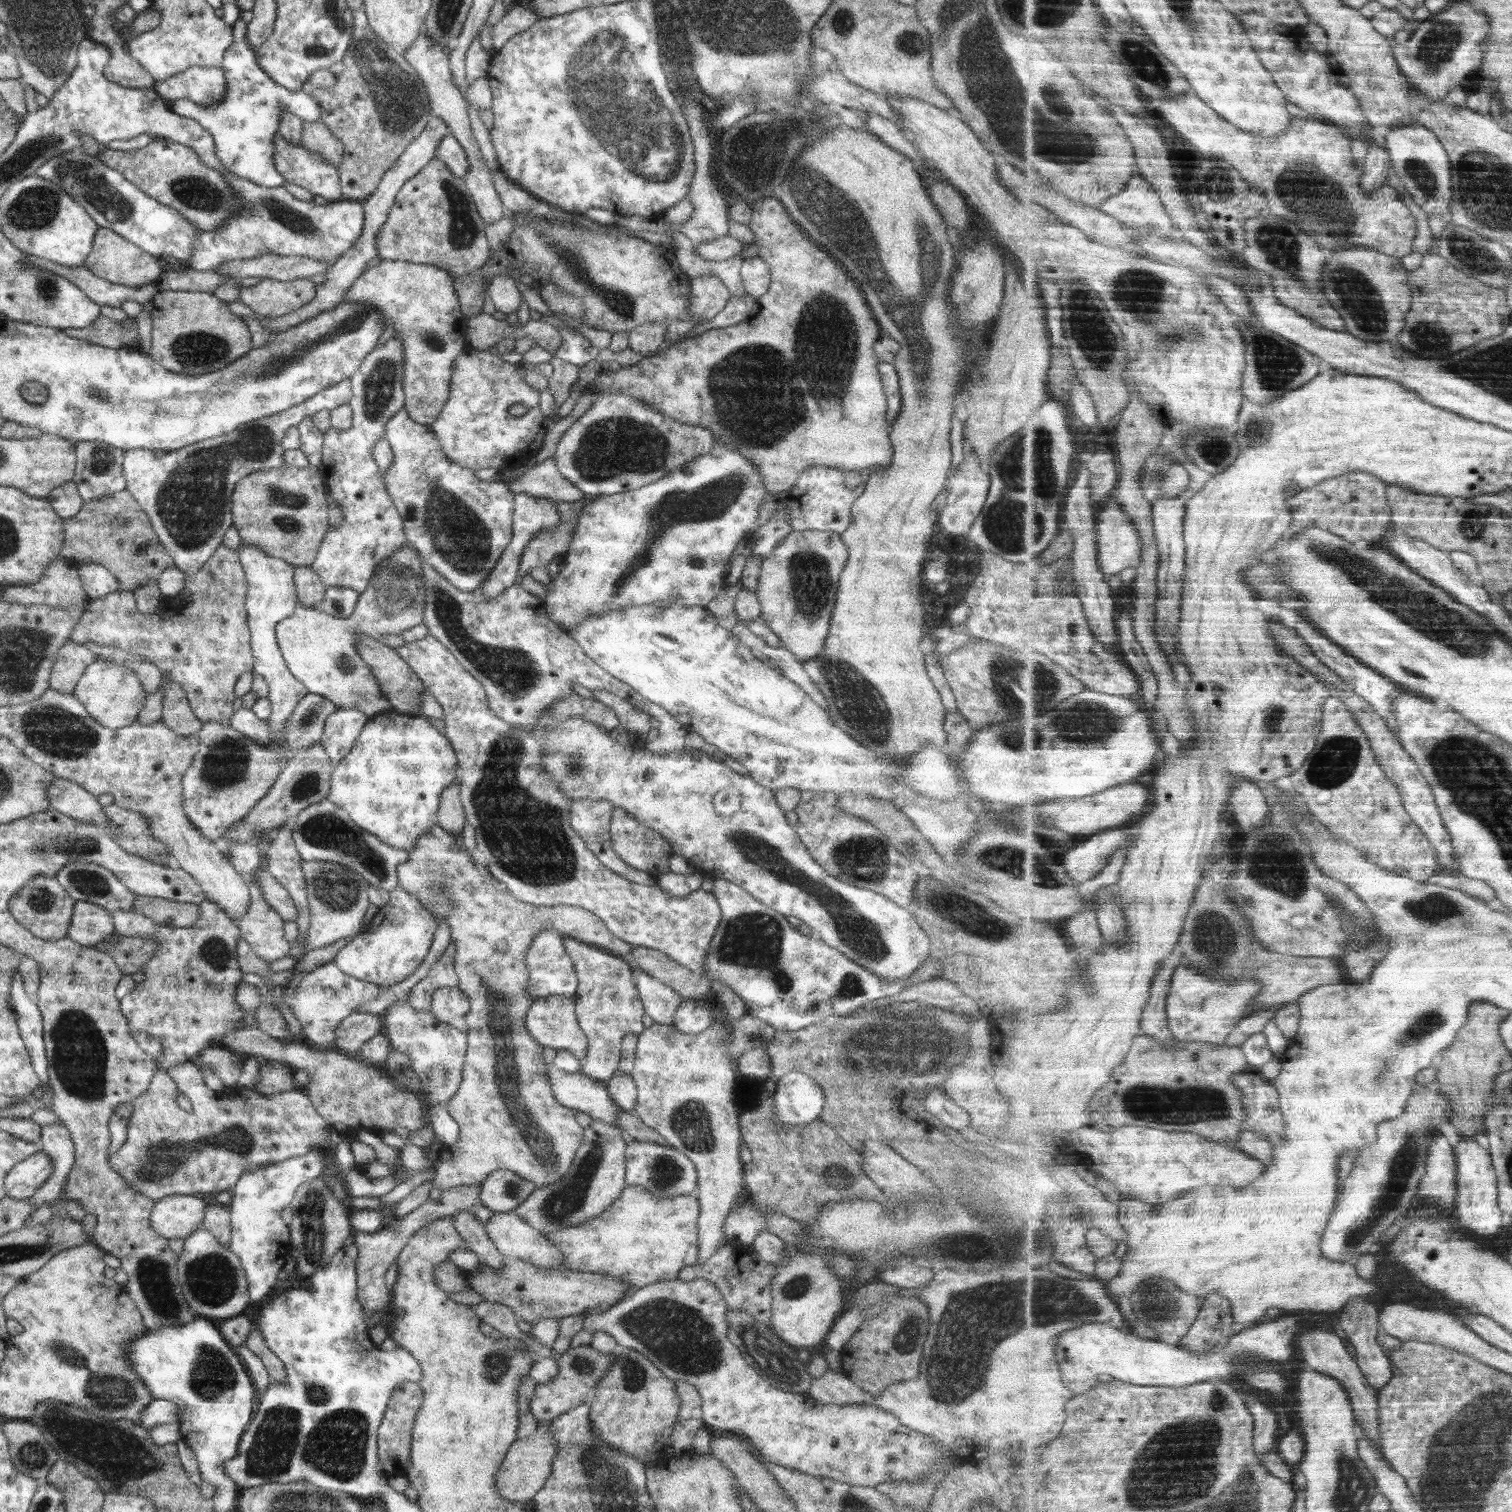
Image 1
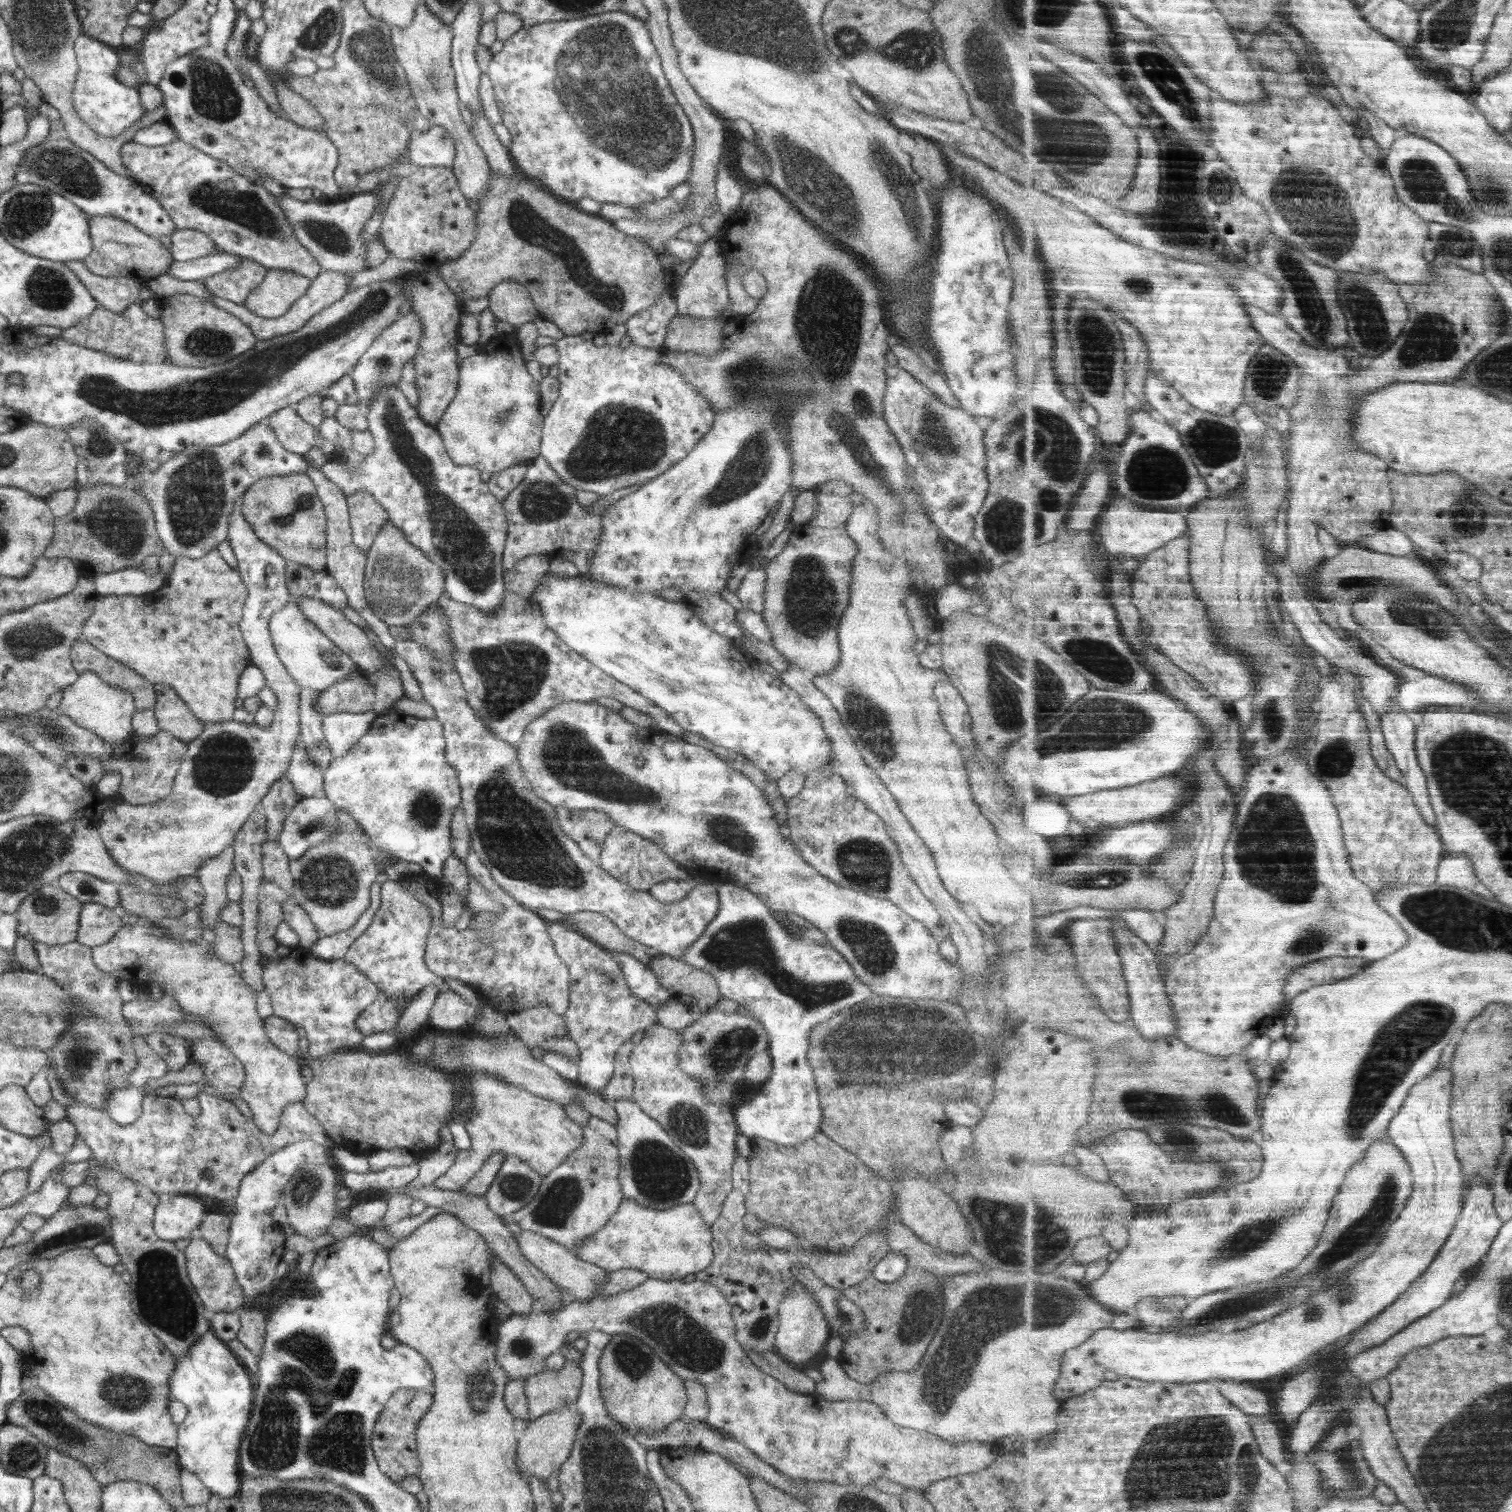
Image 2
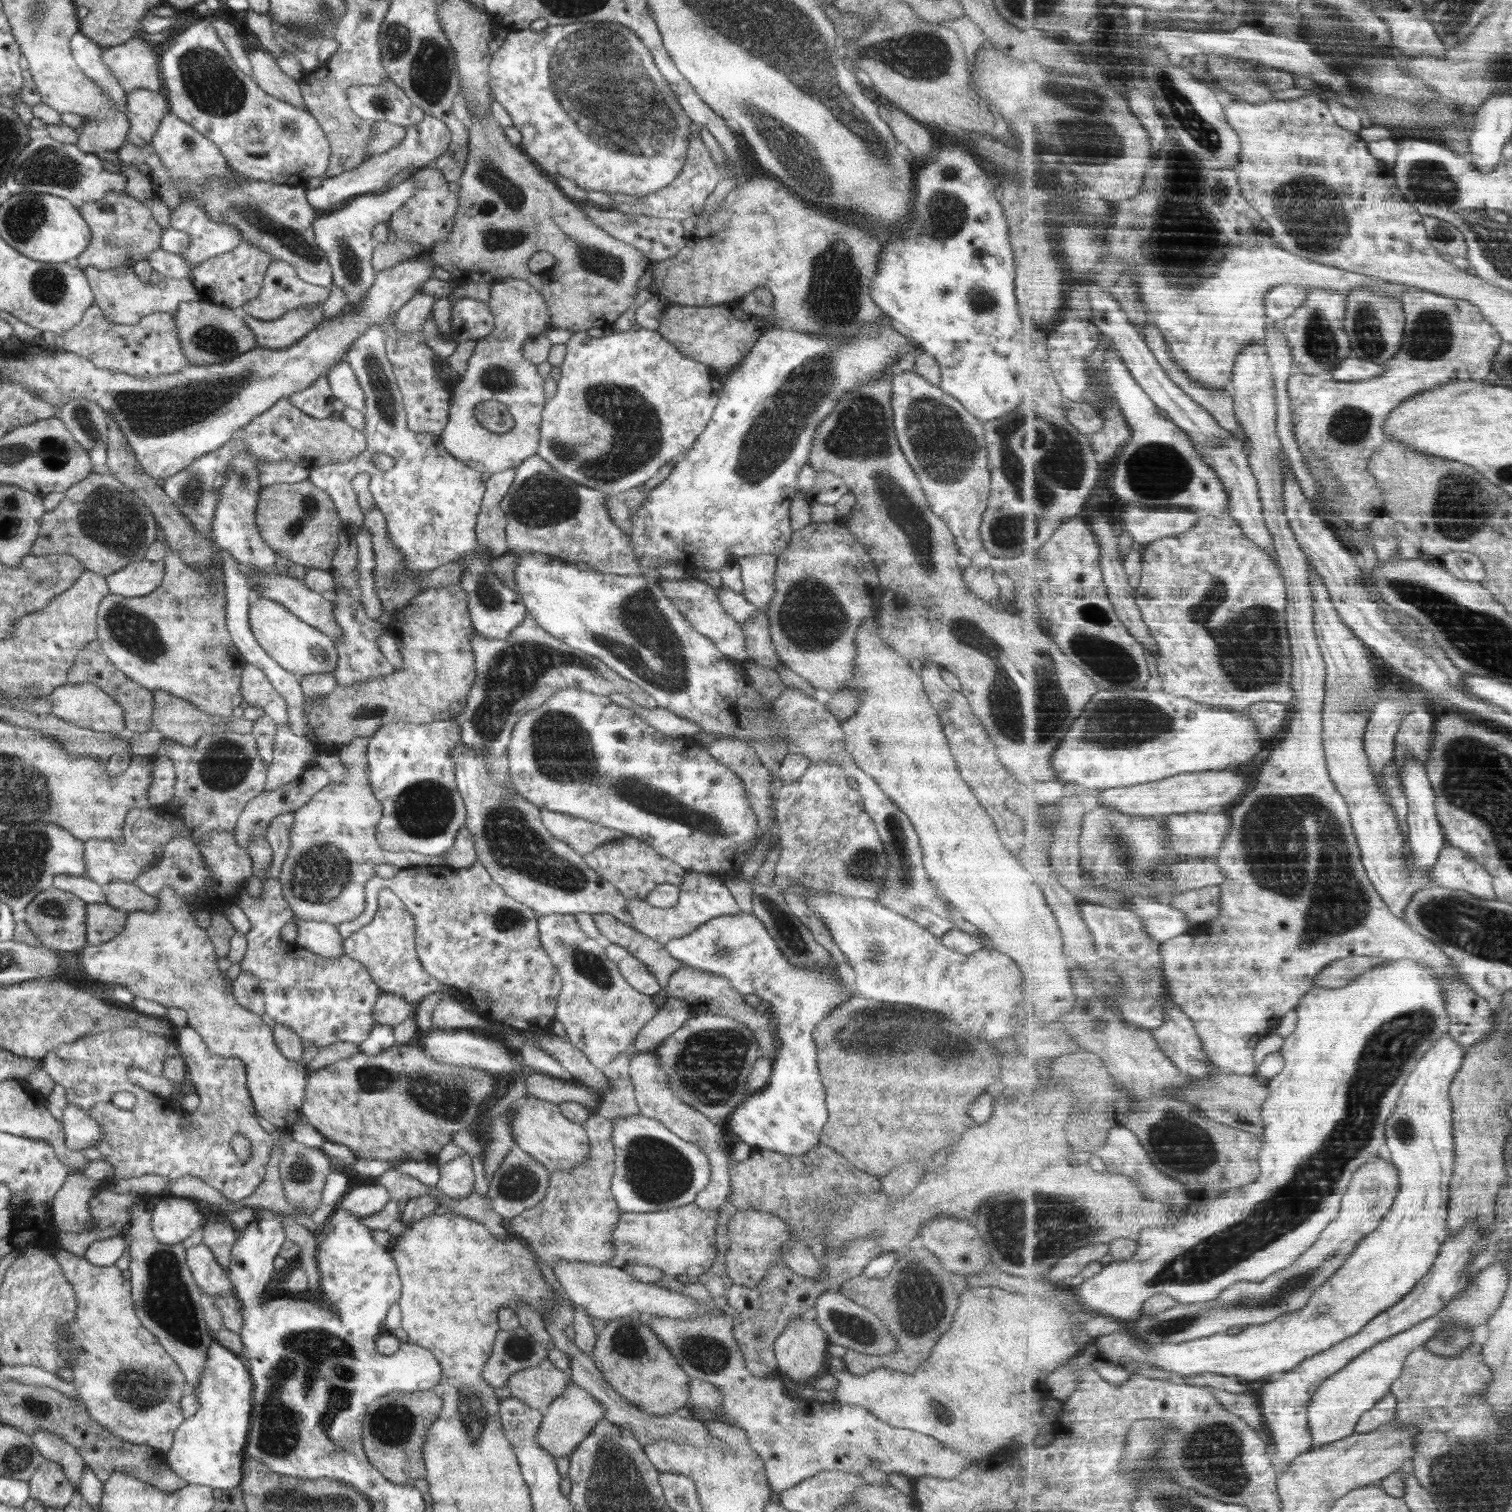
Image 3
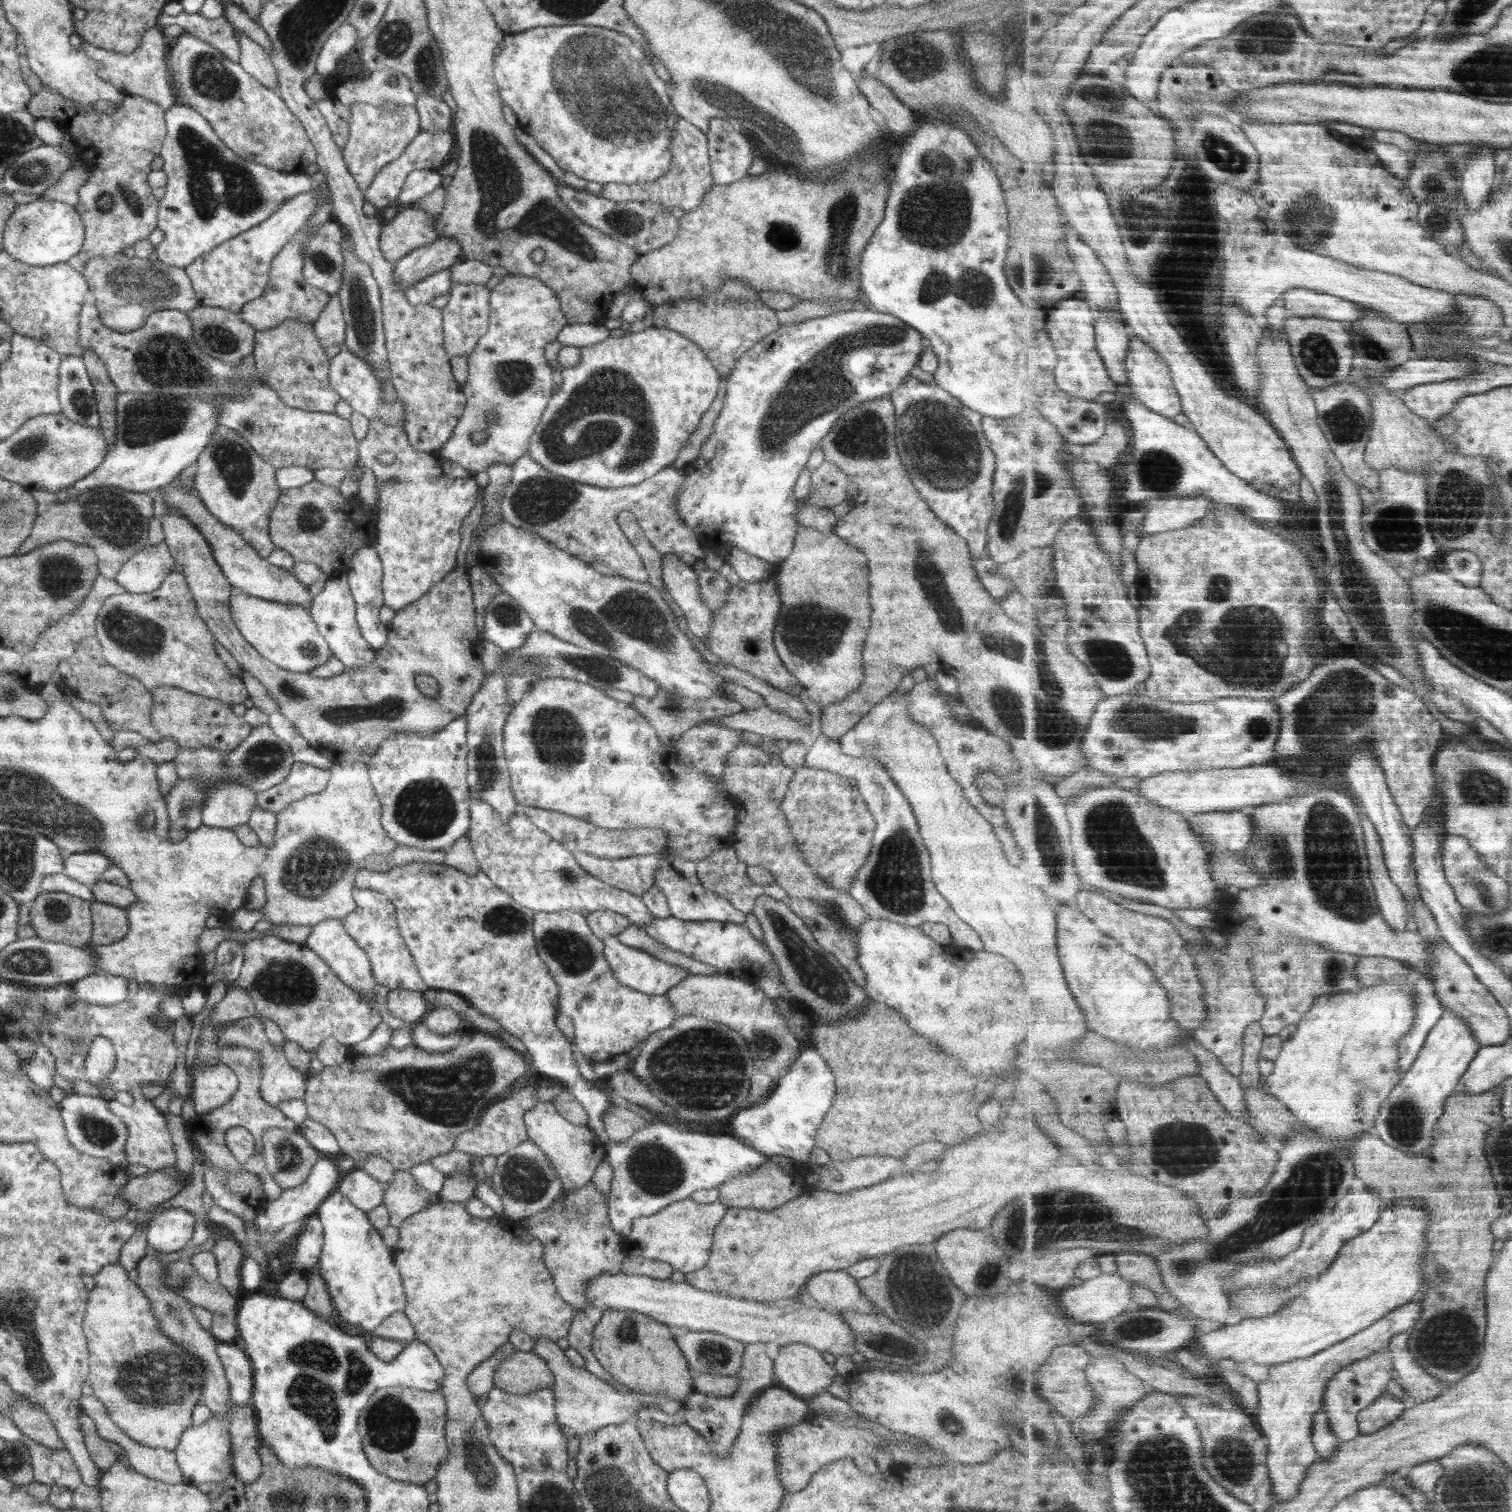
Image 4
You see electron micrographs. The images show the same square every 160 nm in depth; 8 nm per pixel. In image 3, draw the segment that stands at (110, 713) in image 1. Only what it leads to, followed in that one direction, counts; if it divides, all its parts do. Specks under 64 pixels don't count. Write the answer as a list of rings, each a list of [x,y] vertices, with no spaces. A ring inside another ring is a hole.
[[[91,682],[66,683],[54,689],[50,695],[50,713],[72,725],[100,733],[122,735],[125,730],[122,708]]]

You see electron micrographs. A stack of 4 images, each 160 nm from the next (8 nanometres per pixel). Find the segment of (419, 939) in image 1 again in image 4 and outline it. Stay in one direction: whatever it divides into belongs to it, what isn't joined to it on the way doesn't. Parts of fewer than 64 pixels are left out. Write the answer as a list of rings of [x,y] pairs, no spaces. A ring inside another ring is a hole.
[[[357,886],[353,888],[353,897],[357,909],[345,916],[341,922],[346,932],[368,955],[377,982],[382,986],[387,986],[390,991],[394,989],[425,991],[426,983],[418,974],[413,956],[399,931],[395,906],[390,899],[381,892]]]

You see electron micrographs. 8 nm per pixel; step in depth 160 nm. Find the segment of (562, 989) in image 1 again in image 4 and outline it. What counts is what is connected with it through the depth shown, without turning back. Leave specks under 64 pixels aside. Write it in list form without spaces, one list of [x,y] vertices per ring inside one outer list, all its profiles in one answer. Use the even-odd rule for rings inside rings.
[[[414,861],[392,867],[386,872],[364,864],[357,872],[355,886],[381,892],[395,906],[399,931],[427,987],[464,996],[469,1005],[497,1020],[504,1031],[524,1043],[526,1057],[534,1064],[537,1075],[542,1079],[558,1080],[576,1098],[578,1094],[584,1094],[588,1081],[578,1071],[571,1051],[572,1039],[555,1023],[559,986],[537,953],[537,942],[533,935],[534,911],[518,904],[498,888],[485,872],[480,870],[476,874],[467,875],[445,862]]]

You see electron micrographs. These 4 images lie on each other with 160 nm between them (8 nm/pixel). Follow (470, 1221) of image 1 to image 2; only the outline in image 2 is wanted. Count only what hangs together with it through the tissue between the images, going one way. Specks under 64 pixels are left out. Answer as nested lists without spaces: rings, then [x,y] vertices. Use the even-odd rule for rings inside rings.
[[[498,1257],[491,1260],[490,1288],[496,1299],[504,1302],[514,1315],[534,1312],[535,1301],[523,1282]]]

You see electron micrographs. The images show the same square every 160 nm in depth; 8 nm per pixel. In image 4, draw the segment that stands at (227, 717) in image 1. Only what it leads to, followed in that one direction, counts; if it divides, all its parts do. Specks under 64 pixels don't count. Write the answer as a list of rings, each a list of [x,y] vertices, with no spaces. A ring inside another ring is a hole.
[[[180,570],[167,574],[154,592],[124,592],[106,598],[95,622],[95,636],[99,640],[106,662],[138,679],[150,692],[158,687],[180,688],[182,691],[221,701],[231,708],[249,698],[243,679],[232,675],[216,653],[212,645],[215,636],[198,614],[193,594]]]

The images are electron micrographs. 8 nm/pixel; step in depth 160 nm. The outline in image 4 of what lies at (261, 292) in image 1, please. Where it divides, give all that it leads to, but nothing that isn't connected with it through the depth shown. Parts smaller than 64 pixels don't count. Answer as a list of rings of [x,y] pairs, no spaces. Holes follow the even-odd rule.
[[[319,183],[319,204],[316,206],[314,215],[306,221],[306,225],[294,235],[294,237],[282,248],[276,257],[272,259],[268,286],[264,294],[257,299],[247,302],[241,308],[241,319],[247,321],[250,326],[253,326],[256,331],[265,331],[277,327],[284,320],[296,320],[301,323],[313,323],[322,312],[322,309],[327,305],[329,295],[327,292],[315,288],[306,283],[304,279],[302,268],[304,268],[303,256],[306,256],[304,250],[308,246],[308,240],[312,236],[312,232],[330,220],[330,214],[333,210],[333,203],[330,198],[327,198],[328,186],[327,183]]]

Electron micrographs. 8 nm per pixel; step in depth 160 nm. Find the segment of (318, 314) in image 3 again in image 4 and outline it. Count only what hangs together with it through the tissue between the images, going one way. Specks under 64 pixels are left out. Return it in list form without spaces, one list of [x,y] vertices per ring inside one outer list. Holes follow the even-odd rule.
[[[284,320],[277,327],[257,331],[252,354],[255,367],[265,378],[266,384],[275,390],[287,405],[310,412],[335,412],[341,396],[331,387],[330,358],[324,354],[318,342],[313,323]]]

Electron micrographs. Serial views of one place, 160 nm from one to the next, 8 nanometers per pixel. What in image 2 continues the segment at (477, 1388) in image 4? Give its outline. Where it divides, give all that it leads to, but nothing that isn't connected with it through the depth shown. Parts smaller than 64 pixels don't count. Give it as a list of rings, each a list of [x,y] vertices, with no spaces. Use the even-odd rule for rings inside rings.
[[[648,1277],[630,1290],[591,1299],[568,1303],[556,1314],[538,1311],[528,1316],[513,1314],[500,1322],[495,1338],[495,1357],[507,1374],[507,1380],[524,1379],[545,1370],[546,1357],[560,1352],[564,1341],[567,1341],[568,1332],[599,1330],[609,1335],[627,1334],[647,1344],[680,1378],[697,1380],[704,1385],[709,1404],[708,1416],[704,1421],[706,1424],[744,1444],[790,1480],[872,1485],[876,1479],[886,1477],[903,1487],[923,1491],[937,1480],[978,1472],[990,1466],[998,1455],[994,1448],[980,1442],[952,1444],[938,1440],[938,1436],[930,1433],[898,1426],[878,1405],[867,1400],[821,1400],[816,1394],[805,1395],[786,1388],[779,1380],[762,1372],[745,1353],[736,1338],[730,1304],[716,1285],[698,1279],[684,1282],[682,1279],[658,1280]]]

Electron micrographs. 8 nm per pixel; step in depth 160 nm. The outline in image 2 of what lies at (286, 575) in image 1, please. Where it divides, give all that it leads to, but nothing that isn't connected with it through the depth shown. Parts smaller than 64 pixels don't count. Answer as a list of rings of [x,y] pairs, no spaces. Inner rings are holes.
[[[238,507],[229,516],[227,539],[237,558],[237,571],[247,588],[243,617],[239,622],[239,627],[249,650],[251,664],[262,670],[267,686],[276,693],[278,708],[276,708],[276,712],[273,712],[274,722],[270,724],[270,728],[258,728],[254,724],[248,725],[234,720],[206,723],[206,728],[200,736],[187,743],[188,749],[186,749],[186,755],[175,776],[172,792],[166,798],[152,804],[142,805],[120,802],[113,809],[106,809],[101,814],[98,836],[110,853],[111,859],[114,859],[127,873],[156,881],[157,884],[168,883],[178,877],[196,875],[199,866],[205,860],[215,857],[226,847],[232,846],[236,834],[246,823],[246,819],[255,811],[257,804],[268,794],[271,786],[285,776],[284,773],[287,773],[288,765],[292,761],[296,737],[298,737],[298,709],[300,709],[298,694],[301,688],[288,674],[278,658],[269,631],[272,615],[285,608],[293,600],[286,586],[287,561],[255,535],[250,523],[243,517]]]

